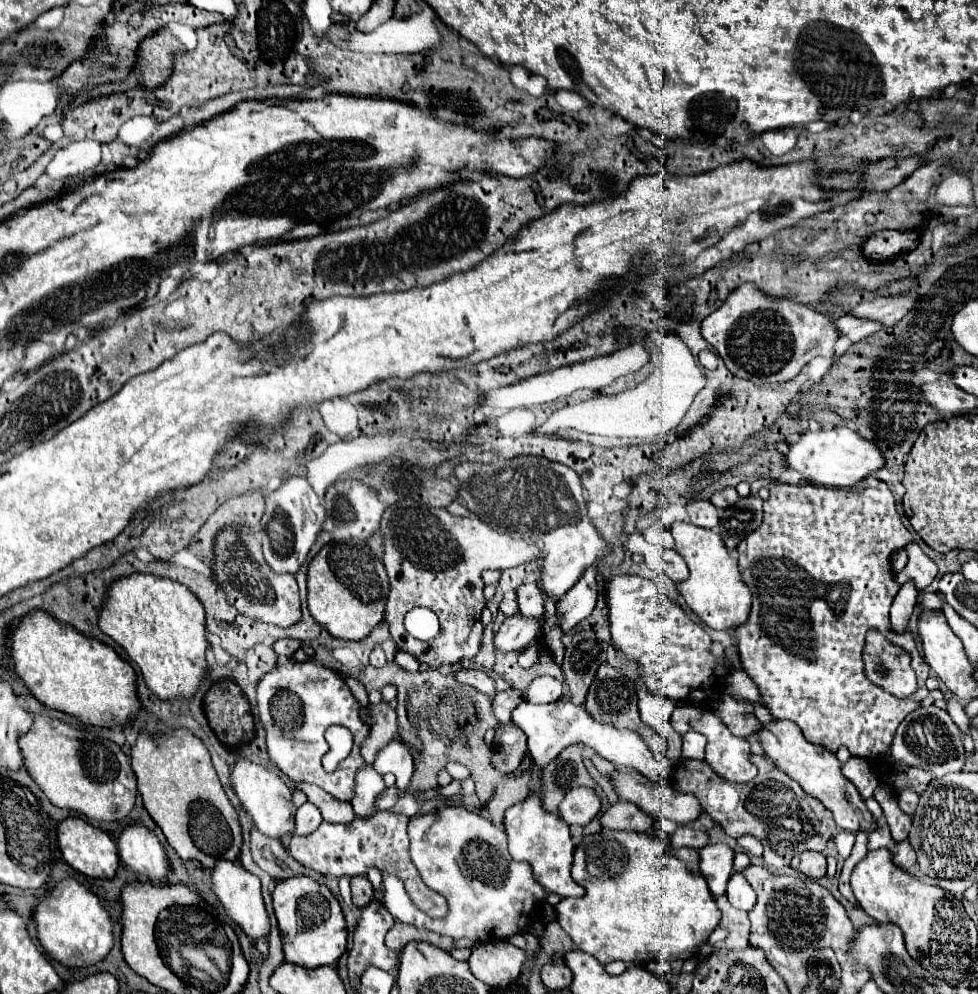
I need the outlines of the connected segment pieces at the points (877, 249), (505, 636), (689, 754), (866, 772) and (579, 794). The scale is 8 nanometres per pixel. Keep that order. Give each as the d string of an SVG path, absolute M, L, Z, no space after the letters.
M877 232L865 242L865 256L875 262L887 262L899 258L901 254L913 250L917 246L917 234L909 232Z
M521 614L513 618L505 618L503 626L495 634L495 648L503 654L513 650L523 650L539 632L541 622L527 620Z
M683 734L683 758L705 760L705 736L703 734Z
M851 756L843 764L843 776L849 778L857 786L859 794L863 796L863 800L873 798L873 792L879 786L877 772L875 772L873 764L867 758L861 758L861 756Z
M573 788L559 804L559 816L567 824L589 824L601 808L601 800L589 788Z

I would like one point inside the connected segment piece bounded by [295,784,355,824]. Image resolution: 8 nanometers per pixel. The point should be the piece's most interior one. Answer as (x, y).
(341, 812)

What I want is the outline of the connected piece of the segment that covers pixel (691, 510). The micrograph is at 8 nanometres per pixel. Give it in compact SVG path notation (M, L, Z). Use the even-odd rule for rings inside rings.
M691 500L687 504L689 522L701 528L715 528L719 522L719 512L709 500Z

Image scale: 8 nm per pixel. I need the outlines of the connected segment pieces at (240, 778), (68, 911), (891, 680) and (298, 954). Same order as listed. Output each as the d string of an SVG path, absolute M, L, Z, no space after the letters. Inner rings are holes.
M239 758L233 764L231 770L231 780L233 780L233 790L237 792L243 808L251 814L255 826L273 838L281 838L283 834L291 834L293 832L293 824L295 824L295 804L291 800L291 790L287 788L287 784L271 770L267 770L261 764L251 762L249 758Z
M75 878L61 880L53 890L39 898L33 914L37 922L37 938L43 950L69 968L85 968L103 960L113 946L113 926L99 898Z
M879 632L867 634L863 662L867 678L894 696L906 698L917 690L917 678L909 666L909 656L889 644ZM877 666L883 666L888 671L881 673L877 671Z
M305 876L281 880L273 890L273 910L279 922L279 932L287 962L305 968L317 968L323 964L335 966L339 956L347 950L345 918L337 898L331 894L327 886L321 886ZM311 916L329 916L329 918L317 924L313 922Z

